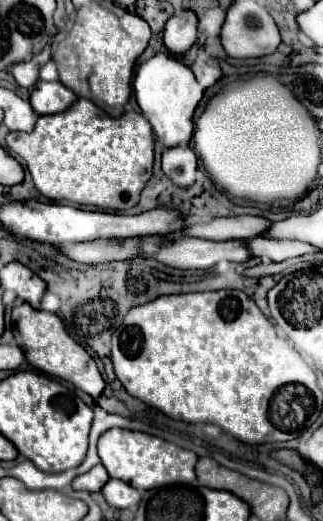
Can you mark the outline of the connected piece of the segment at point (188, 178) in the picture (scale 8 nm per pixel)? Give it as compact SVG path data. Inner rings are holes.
M177 145L163 151L163 171L179 187L189 187L195 183L197 157L191 147Z

